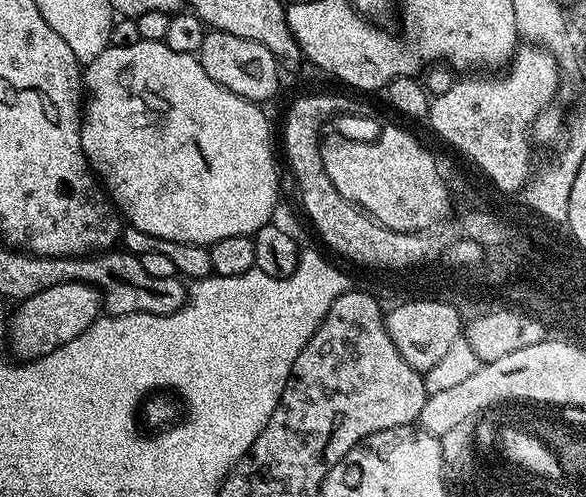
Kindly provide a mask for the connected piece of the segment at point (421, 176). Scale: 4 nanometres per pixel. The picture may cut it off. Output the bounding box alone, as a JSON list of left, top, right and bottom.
[321,127,452,231]

